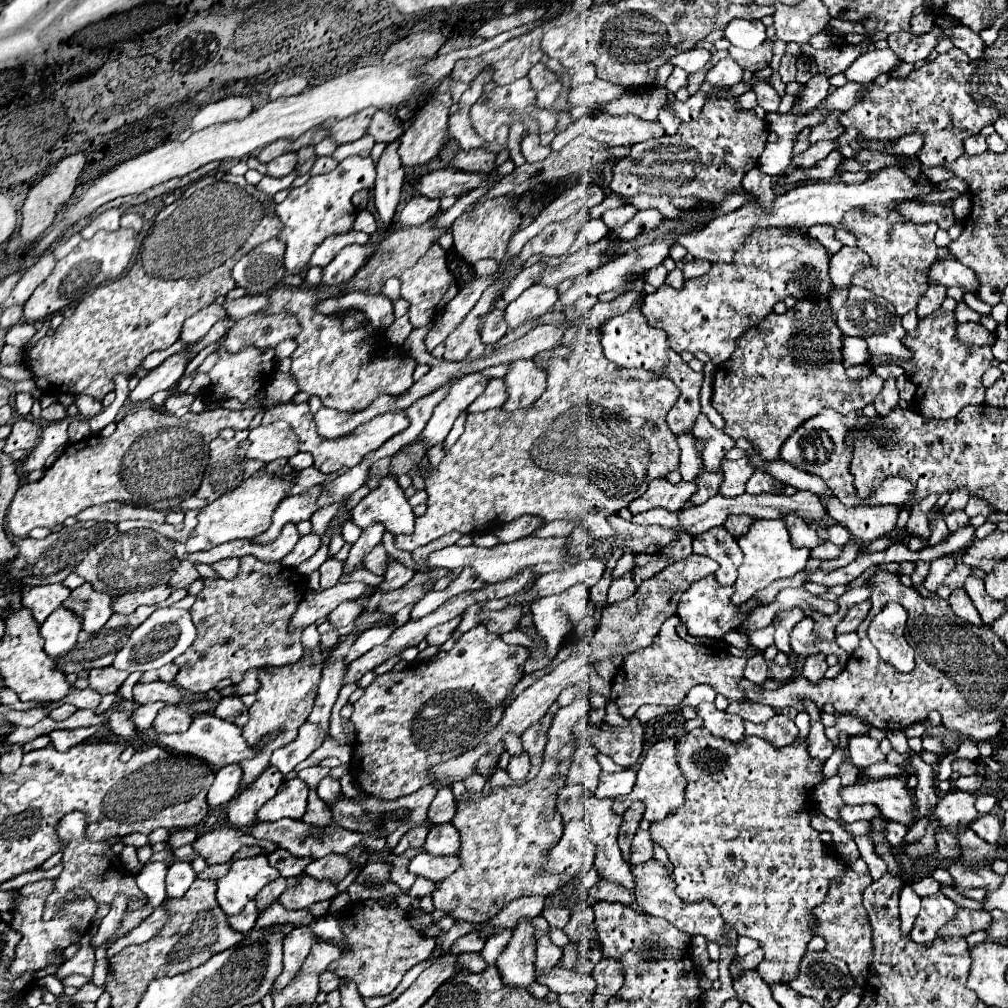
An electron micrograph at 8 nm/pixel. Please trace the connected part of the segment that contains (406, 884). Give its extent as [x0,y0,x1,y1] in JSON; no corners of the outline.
[390,847,426,893]

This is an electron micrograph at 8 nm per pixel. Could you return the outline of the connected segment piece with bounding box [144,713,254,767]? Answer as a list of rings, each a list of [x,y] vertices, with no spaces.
[[[198,715],[190,729],[184,731],[184,733],[158,733],[154,727],[146,729],[146,739],[152,741],[152,743],[158,743],[162,747],[168,747],[172,751],[180,751],[180,753],[188,753],[188,755],[194,755],[206,763],[212,763],[212,765],[230,765],[230,763],[240,763],[244,759],[250,759],[254,757],[254,749],[246,745],[244,737],[242,737],[242,729],[238,729],[236,725],[230,725],[228,721],[222,721],[220,717],[216,715]]]

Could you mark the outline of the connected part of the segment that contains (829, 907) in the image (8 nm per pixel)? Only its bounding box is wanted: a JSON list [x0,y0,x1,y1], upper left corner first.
[814,869,872,985]

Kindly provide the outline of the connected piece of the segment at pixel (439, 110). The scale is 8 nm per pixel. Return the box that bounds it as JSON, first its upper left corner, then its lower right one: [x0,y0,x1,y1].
[400,93,452,165]

